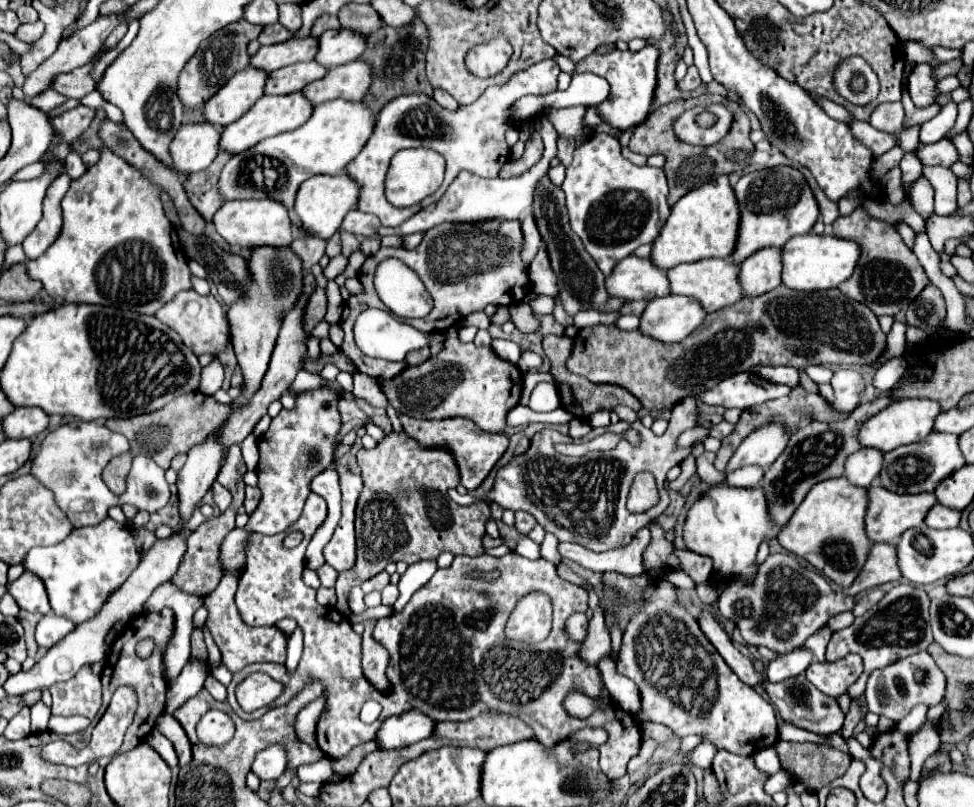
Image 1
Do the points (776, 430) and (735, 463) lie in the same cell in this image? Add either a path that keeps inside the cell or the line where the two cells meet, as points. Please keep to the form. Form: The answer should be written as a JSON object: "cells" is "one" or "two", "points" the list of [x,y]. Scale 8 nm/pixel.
{"cells":"one","points":[[738,458]]}

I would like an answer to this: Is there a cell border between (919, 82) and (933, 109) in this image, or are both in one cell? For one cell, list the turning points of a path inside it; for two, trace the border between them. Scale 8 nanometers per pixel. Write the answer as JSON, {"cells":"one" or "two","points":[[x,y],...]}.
{"cells":"two","points":[[906,87],[908,94],[912,99],[912,102],[917,107],[926,107],[930,104],[933,104],[936,101]]}

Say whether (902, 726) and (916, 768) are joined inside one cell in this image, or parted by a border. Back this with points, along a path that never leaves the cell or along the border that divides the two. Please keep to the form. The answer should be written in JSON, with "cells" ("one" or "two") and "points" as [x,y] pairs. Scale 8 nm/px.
{"cells":"two","points":[[910,735],[912,735],[919,727],[923,725],[924,720],[927,719],[927,711],[929,710],[929,707]]}

